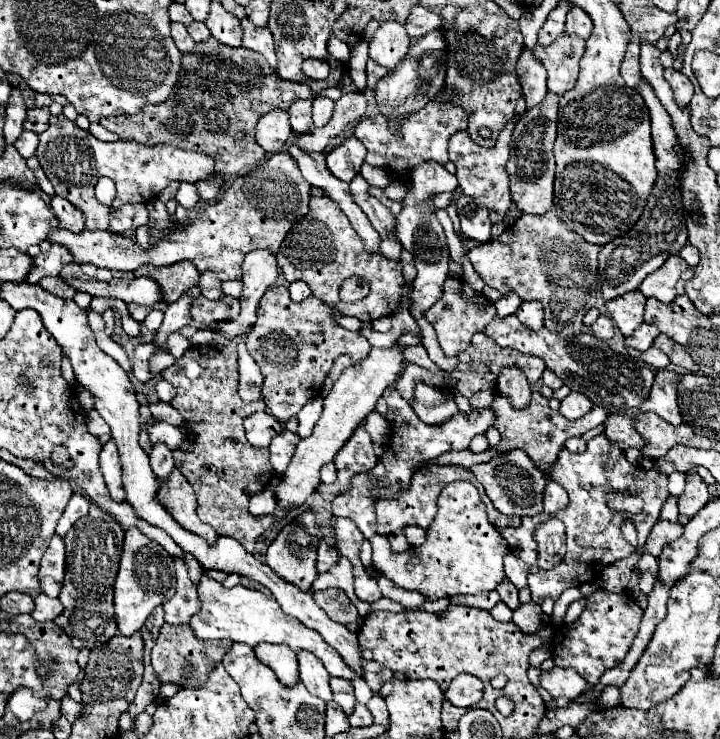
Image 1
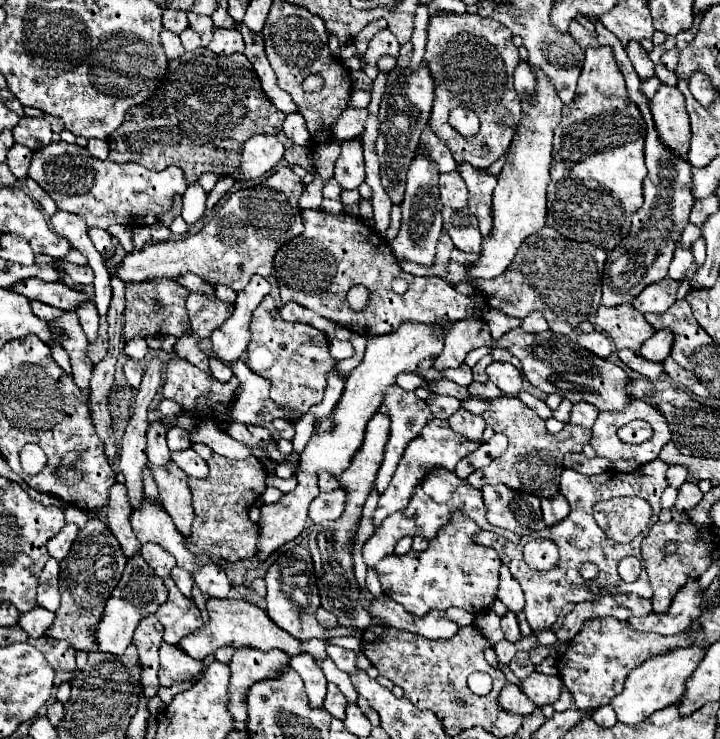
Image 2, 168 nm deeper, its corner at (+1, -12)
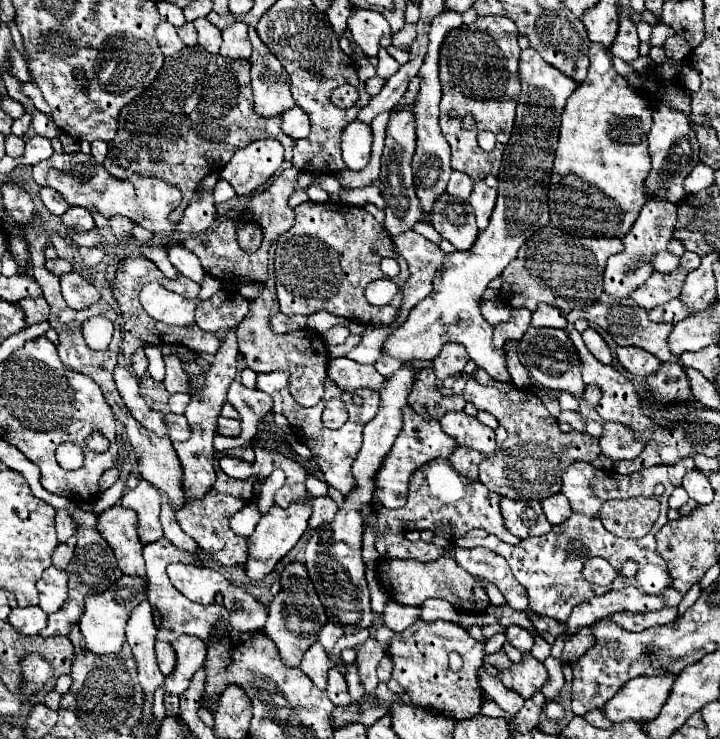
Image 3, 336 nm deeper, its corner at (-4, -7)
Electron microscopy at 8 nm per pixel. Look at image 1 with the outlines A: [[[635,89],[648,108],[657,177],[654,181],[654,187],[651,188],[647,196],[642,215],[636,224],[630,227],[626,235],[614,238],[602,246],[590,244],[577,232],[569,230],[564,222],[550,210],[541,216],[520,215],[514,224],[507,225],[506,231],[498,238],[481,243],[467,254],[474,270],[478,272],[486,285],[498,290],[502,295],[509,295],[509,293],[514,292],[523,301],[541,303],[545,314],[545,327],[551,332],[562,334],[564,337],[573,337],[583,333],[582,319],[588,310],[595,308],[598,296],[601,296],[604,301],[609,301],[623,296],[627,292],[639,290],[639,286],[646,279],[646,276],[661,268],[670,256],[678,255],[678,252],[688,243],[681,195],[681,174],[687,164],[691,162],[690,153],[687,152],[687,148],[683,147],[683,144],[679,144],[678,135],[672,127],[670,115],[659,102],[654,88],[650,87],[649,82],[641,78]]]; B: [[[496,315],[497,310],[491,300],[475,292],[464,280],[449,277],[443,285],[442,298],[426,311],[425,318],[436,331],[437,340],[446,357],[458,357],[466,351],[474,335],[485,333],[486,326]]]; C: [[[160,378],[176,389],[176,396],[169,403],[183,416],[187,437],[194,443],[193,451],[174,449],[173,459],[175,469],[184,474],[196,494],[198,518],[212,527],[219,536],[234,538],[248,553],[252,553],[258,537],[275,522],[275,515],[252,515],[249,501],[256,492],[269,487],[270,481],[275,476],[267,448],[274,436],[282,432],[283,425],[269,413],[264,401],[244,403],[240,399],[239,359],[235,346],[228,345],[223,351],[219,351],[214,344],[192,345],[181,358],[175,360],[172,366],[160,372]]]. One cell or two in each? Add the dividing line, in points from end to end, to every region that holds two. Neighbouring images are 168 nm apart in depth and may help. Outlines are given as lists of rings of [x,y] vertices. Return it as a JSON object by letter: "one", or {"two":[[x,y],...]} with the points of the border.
{"A":{"two":[[601,246],[597,256],[599,295]]},"B":"one","C":{"two":[[267,410],[253,411],[242,422],[246,440],[251,445],[266,449]]}}

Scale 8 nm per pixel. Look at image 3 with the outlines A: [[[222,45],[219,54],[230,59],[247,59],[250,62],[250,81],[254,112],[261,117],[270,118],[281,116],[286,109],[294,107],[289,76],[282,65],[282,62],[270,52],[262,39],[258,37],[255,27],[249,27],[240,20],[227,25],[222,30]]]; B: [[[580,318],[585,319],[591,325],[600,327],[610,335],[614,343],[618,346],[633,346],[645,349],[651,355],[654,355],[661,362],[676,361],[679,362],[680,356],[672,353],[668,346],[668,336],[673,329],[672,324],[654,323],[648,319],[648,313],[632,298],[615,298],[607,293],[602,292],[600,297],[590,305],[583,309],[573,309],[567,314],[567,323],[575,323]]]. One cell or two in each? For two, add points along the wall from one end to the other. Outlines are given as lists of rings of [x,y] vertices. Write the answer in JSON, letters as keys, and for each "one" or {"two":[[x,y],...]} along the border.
{"A":{"two":[[249,27],[248,37],[252,48],[249,59]]},"B":"one"}

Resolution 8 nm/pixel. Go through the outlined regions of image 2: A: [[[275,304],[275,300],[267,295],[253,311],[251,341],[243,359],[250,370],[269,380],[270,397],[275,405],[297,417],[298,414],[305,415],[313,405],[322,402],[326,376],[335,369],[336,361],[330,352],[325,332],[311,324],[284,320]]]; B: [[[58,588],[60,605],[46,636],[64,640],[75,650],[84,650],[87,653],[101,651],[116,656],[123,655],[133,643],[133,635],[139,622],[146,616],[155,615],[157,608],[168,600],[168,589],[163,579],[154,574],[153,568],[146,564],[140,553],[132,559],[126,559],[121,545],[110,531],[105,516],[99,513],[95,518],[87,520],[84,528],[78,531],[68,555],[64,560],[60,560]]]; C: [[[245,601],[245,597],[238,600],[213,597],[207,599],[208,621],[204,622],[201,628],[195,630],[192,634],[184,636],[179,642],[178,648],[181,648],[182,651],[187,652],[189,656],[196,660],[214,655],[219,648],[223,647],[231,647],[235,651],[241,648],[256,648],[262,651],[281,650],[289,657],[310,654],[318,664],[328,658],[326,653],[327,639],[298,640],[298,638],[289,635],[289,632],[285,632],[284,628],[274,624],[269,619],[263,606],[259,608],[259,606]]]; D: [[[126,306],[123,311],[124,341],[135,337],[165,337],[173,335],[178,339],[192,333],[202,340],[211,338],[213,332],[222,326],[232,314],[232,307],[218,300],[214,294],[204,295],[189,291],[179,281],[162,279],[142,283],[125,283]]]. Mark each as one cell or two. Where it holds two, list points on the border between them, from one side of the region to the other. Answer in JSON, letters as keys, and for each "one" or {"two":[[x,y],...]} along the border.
{"A":"one","B":{"two":[[127,559],[120,578],[104,604],[100,620],[93,630],[93,637],[99,650]]},"C":"one","D":{"two":[[191,293],[185,301],[191,332]]}}

